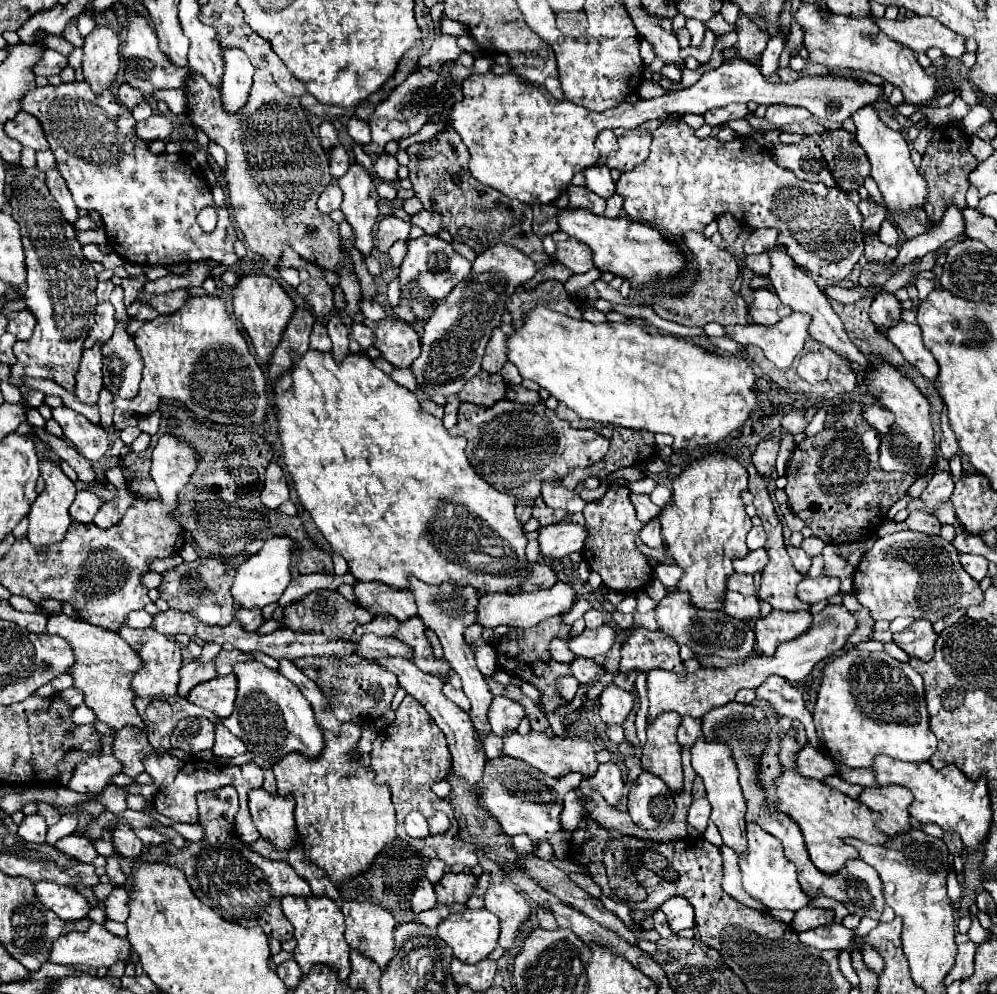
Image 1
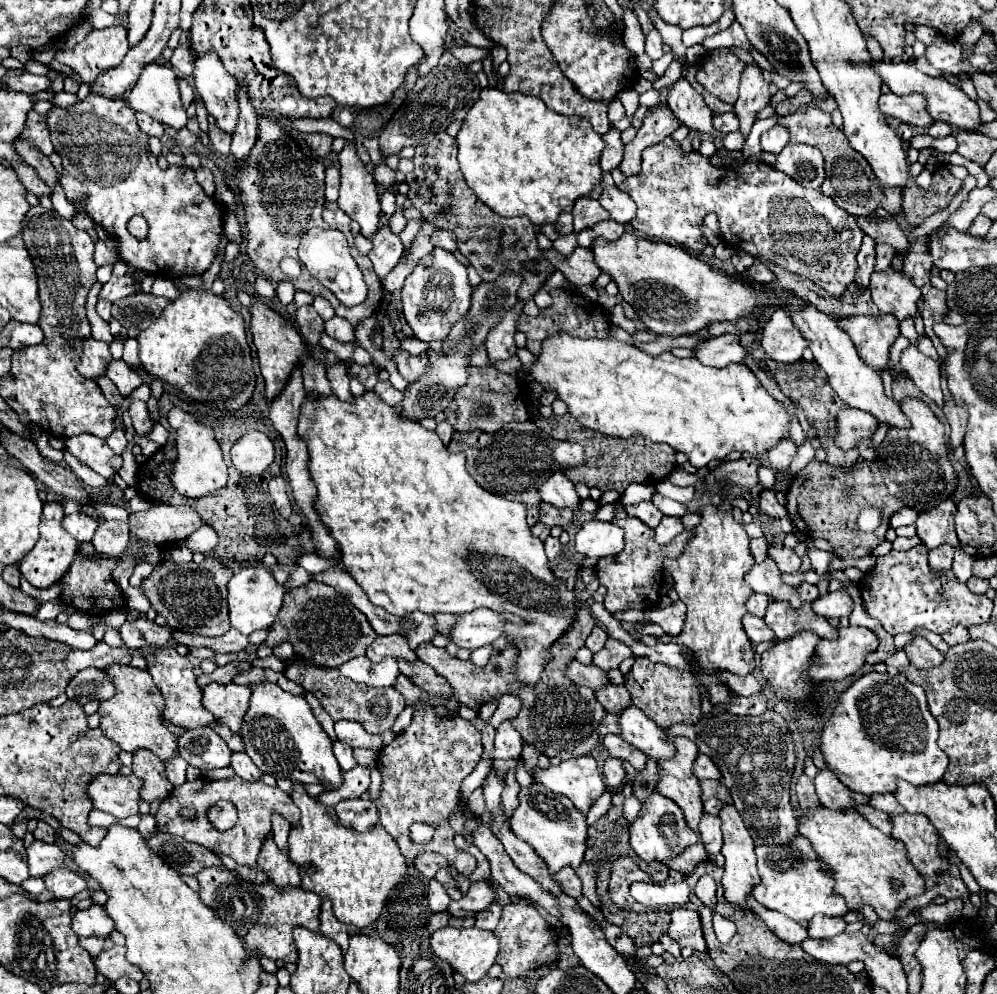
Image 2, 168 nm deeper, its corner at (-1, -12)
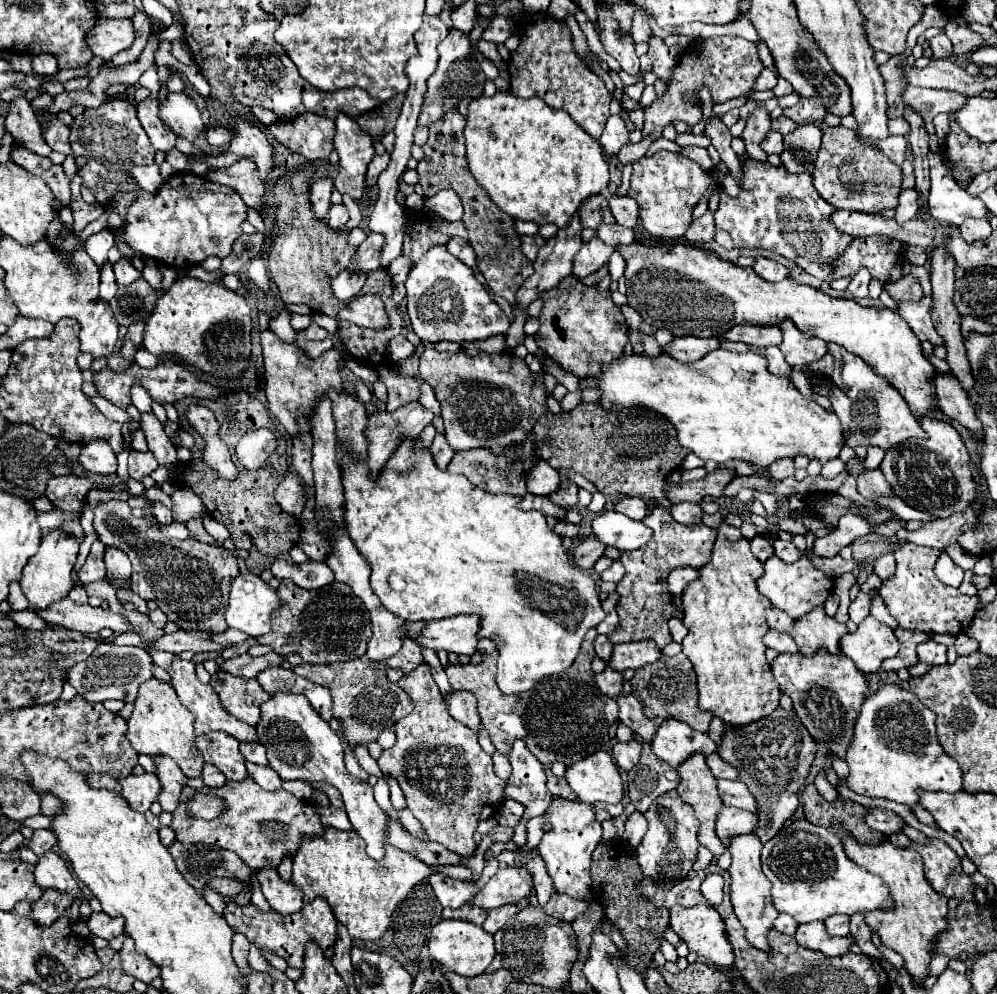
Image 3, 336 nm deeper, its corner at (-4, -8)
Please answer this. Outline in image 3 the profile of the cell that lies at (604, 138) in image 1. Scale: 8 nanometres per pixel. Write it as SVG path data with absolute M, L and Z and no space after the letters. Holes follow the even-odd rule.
M609 116L599 142L603 144L603 150L605 150L607 156L619 154L619 150L625 144L629 144L629 130L625 128L625 124L619 116Z

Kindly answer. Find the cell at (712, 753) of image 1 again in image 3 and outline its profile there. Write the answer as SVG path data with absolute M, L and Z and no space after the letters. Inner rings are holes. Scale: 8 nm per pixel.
M755 832L743 834L743 836L731 836L729 874L731 874L731 904L733 904L733 910L739 918L739 922L747 930L747 940L755 948L761 948L767 952L769 944L767 944L765 936L767 936L769 928L773 926L773 920L779 916L779 912L773 908L773 902L771 902L771 892L769 892L771 882L765 878L765 874L761 870L761 862L759 862L761 846L763 844L759 842Z

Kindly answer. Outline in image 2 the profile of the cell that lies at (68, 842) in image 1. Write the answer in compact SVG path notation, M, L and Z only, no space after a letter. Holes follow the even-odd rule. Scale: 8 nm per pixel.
M60 868L60 872L52 872L52 876L44 878L44 884L54 894L56 900L72 898L74 894L88 888L86 880L80 874L68 870L68 868Z

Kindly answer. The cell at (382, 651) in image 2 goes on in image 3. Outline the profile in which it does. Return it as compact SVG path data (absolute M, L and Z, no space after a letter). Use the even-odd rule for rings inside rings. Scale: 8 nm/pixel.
M403 638L403 648L391 660L387 660L387 666L389 668L401 668L407 674L413 668L417 668L421 662L423 662L423 658L421 658L419 646L411 638Z

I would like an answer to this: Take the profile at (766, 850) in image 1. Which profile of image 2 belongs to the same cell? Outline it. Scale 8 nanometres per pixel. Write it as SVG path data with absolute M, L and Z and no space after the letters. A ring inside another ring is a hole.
M798 834L788 844L756 846L756 856L762 882L754 888L754 898L768 910L782 912L796 922L808 922L816 914L844 916L846 912L850 912L846 900L834 892L834 880L832 874L828 874L828 866L820 860L810 840L806 840L804 836Z

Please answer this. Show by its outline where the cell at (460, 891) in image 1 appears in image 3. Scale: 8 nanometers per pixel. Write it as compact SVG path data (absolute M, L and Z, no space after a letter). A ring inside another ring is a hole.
M501 868L489 884L473 896L473 904L485 910L499 908L503 904L513 904L533 890L533 878L527 870L523 868Z

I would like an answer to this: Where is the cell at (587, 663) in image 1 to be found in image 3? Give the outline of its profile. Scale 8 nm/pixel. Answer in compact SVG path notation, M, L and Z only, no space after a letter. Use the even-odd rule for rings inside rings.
M621 694L619 698L615 698L615 702L619 704L619 720L635 734L639 734L645 742L651 742L651 736L655 734L655 724L643 714L639 700L633 694Z

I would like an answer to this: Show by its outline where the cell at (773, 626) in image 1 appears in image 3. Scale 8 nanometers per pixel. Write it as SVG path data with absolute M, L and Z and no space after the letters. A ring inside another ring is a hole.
M815 652L815 656L803 654L779 654L771 662L771 672L779 684L781 694L787 694L793 700L795 712L809 734L827 746L829 752L845 758L845 752L851 744L853 724L859 714L859 704L867 696L867 678L855 664L845 656L831 656L831 652Z

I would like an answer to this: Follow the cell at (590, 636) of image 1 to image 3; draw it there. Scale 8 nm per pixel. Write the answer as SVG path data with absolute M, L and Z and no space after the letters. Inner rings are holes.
M641 640L641 642L623 642L613 646L611 660L607 662L615 670L625 670L625 668L641 668L645 664L651 664L661 658L659 648L655 646L653 640Z

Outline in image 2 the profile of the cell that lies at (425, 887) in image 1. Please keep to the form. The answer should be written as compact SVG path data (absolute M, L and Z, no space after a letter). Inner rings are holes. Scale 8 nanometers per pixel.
M430 880L428 902L430 902L432 912L444 912L448 908L448 904L450 904L450 896L448 896L446 888L438 880Z

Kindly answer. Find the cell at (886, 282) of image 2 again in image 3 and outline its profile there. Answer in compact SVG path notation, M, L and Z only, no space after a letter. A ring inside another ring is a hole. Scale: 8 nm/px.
M923 296L917 302L901 300L901 302L897 302L897 306L899 306L899 310L897 310L899 316L911 326L911 330L915 332L915 336L919 340L929 340L931 344L943 344L943 338L937 334L931 314L929 314L929 308L931 308L929 296Z

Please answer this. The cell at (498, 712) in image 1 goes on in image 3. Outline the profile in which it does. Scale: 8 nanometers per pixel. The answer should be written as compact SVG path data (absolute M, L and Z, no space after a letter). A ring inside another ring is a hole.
M515 740L511 752L505 754L513 772L505 784L505 798L517 800L527 806L520 822L513 829L512 841L518 846L527 842L527 822L535 816L541 816L549 802L551 794L545 786L545 772L541 762L527 750L523 740Z

